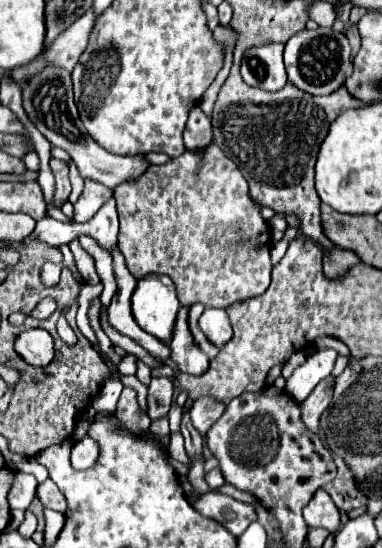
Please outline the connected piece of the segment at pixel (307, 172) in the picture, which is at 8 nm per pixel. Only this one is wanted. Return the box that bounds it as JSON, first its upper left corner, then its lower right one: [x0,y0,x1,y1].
[211,59,363,251]

